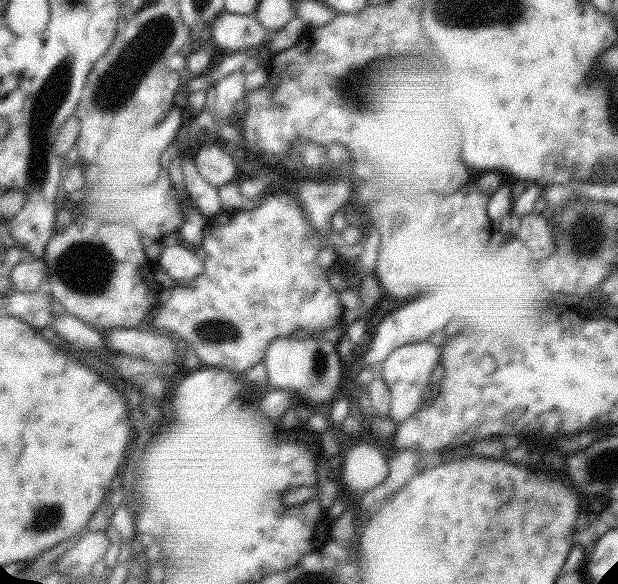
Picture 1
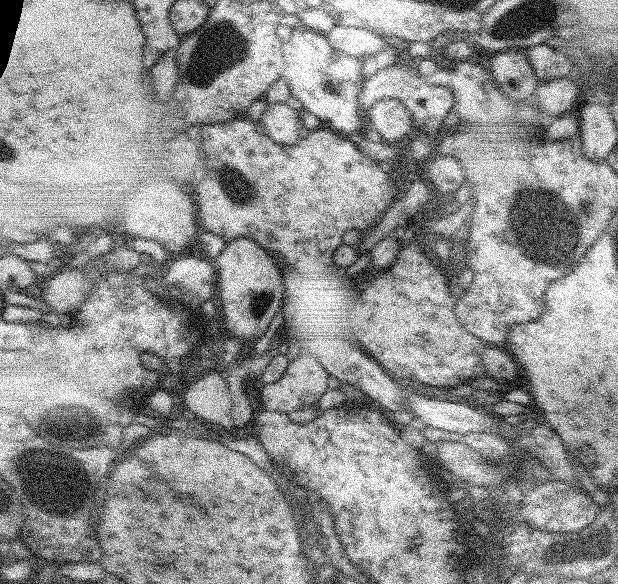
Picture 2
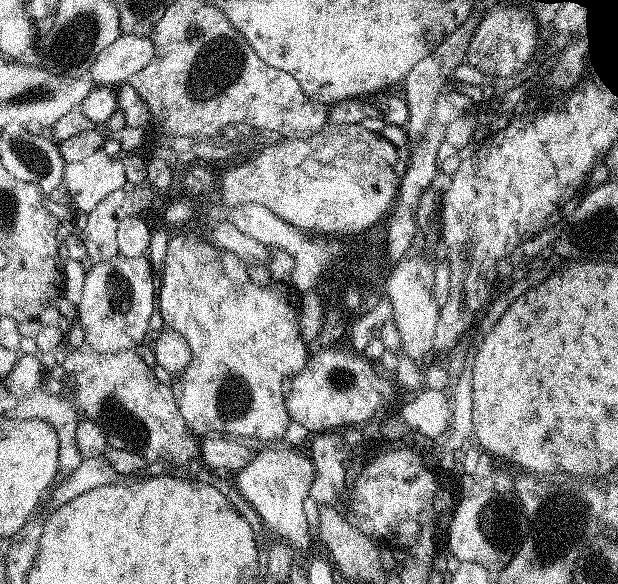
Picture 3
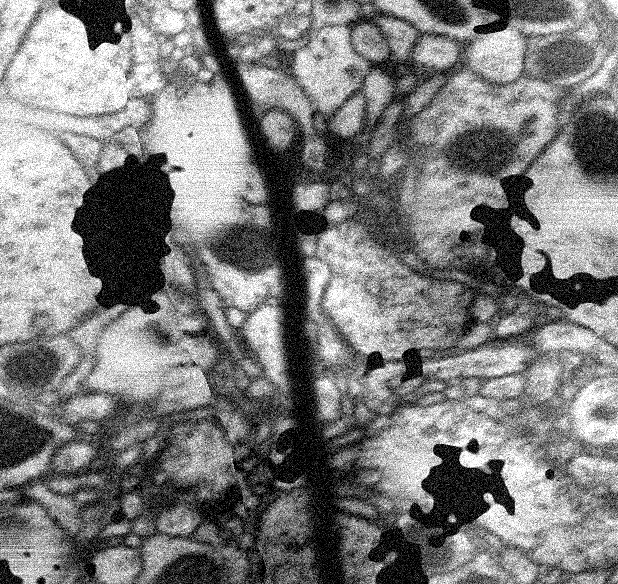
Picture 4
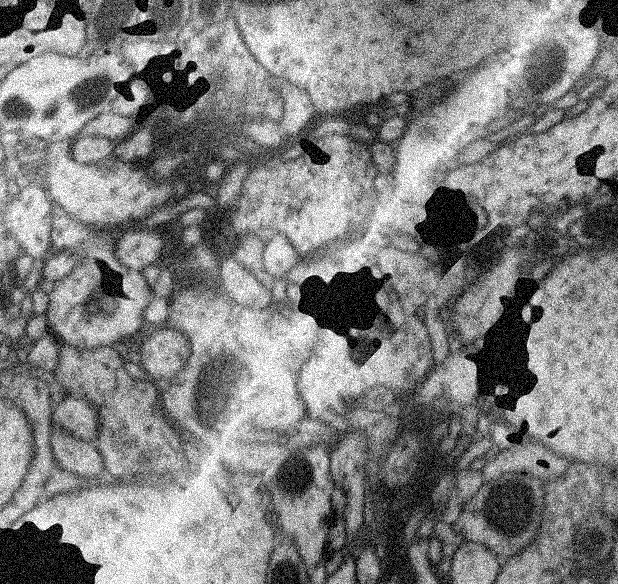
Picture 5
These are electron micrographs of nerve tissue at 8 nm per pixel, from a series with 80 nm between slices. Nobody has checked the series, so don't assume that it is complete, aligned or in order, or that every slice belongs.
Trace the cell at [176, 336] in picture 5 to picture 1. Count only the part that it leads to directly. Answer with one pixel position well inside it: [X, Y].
[181, 262]

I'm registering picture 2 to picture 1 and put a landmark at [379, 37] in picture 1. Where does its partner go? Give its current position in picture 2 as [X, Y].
[575, 183]

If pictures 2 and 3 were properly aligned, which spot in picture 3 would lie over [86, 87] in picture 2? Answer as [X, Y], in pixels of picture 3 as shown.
[149, 546]

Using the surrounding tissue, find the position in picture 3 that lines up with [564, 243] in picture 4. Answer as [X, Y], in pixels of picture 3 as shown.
[325, 42]

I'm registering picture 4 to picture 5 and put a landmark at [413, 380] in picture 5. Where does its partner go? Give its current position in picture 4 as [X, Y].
[272, 400]

